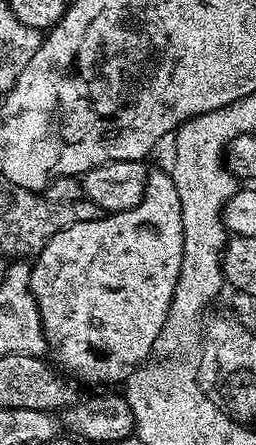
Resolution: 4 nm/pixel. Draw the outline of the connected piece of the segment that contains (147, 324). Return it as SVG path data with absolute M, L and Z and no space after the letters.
M152 170L148 173L148 186L138 206L125 212L104 214L95 220L77 222L54 234L44 249L36 253L30 290L36 295L51 359L63 375L81 385L119 385L128 380L134 370L149 363L151 356L148 355L154 352L158 334L162 334L180 277L183 237L178 186L174 186L167 171Z

